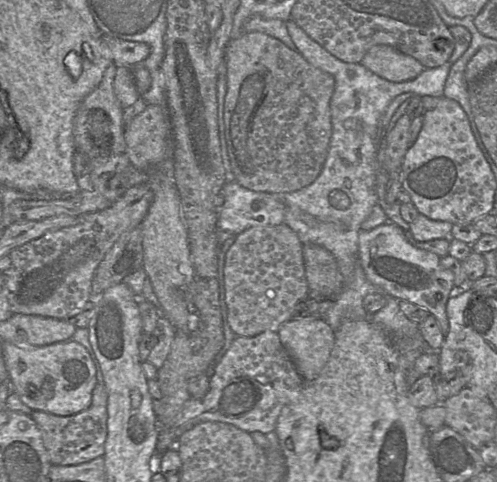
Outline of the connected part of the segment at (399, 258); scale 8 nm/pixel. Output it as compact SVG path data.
M387 222L372 230L360 230L358 235L359 261L367 280L381 287L398 300L407 300L419 305L433 315L444 337L449 331L446 313L448 299L456 291L453 273L442 267L440 257L412 245L406 233L396 224Z

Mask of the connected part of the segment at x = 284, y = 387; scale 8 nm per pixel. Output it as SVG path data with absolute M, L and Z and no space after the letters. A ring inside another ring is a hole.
M274 331L252 337L237 336L209 376L207 394L202 399L191 397L176 417L175 426L162 429L186 431L198 423L213 421L266 435L275 430L281 411L298 397L305 383Z

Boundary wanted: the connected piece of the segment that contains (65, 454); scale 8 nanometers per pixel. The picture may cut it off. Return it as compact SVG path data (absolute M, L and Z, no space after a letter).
M97 383L92 392L90 406L69 416L59 416L41 410L32 410L29 415L42 433L44 446L52 465L78 465L104 455L107 438L107 400L104 384Z

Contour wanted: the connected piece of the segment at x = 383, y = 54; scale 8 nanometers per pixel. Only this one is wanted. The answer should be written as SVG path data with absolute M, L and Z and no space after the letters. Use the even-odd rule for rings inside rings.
M389 45L373 46L359 64L392 82L412 80L425 70L418 60Z

